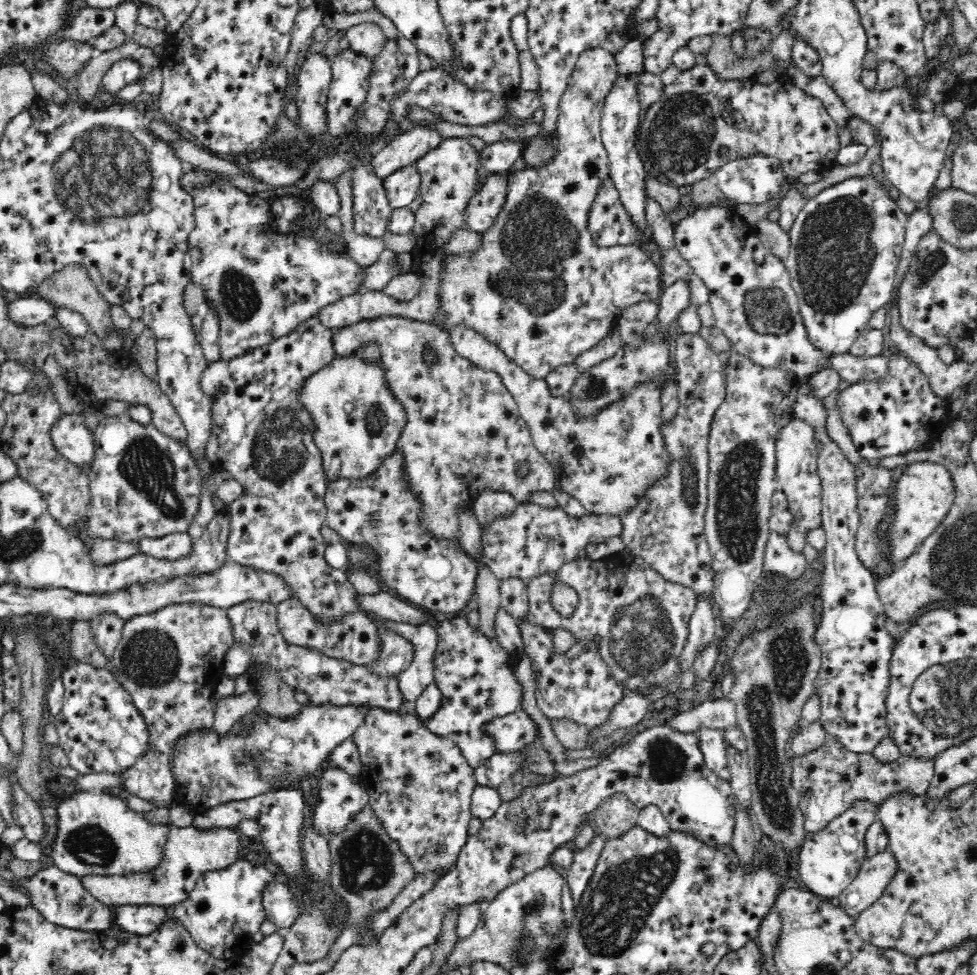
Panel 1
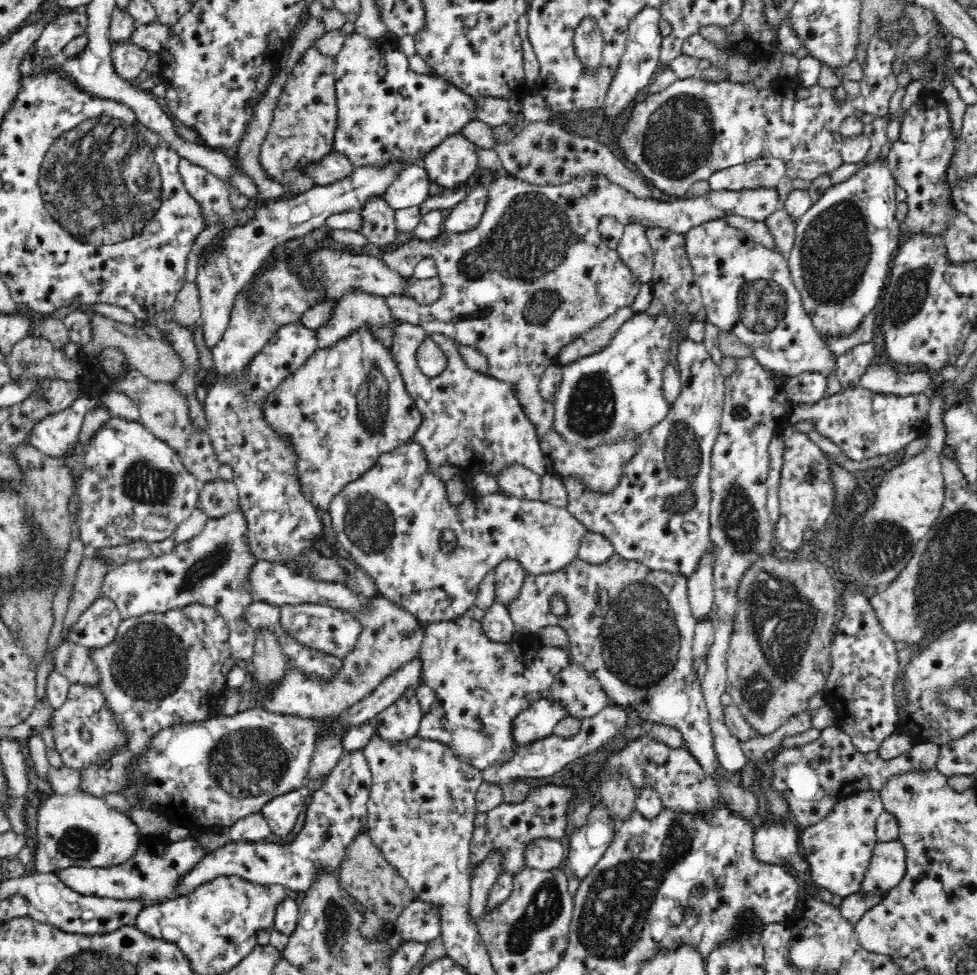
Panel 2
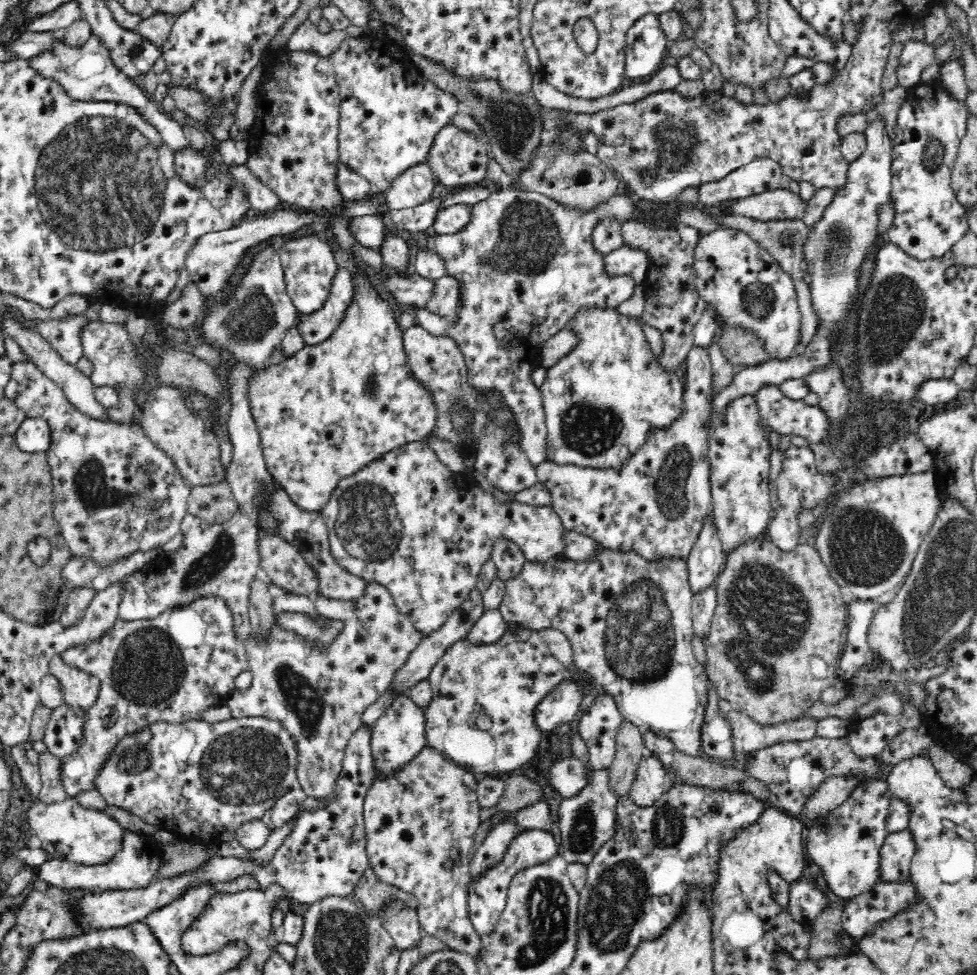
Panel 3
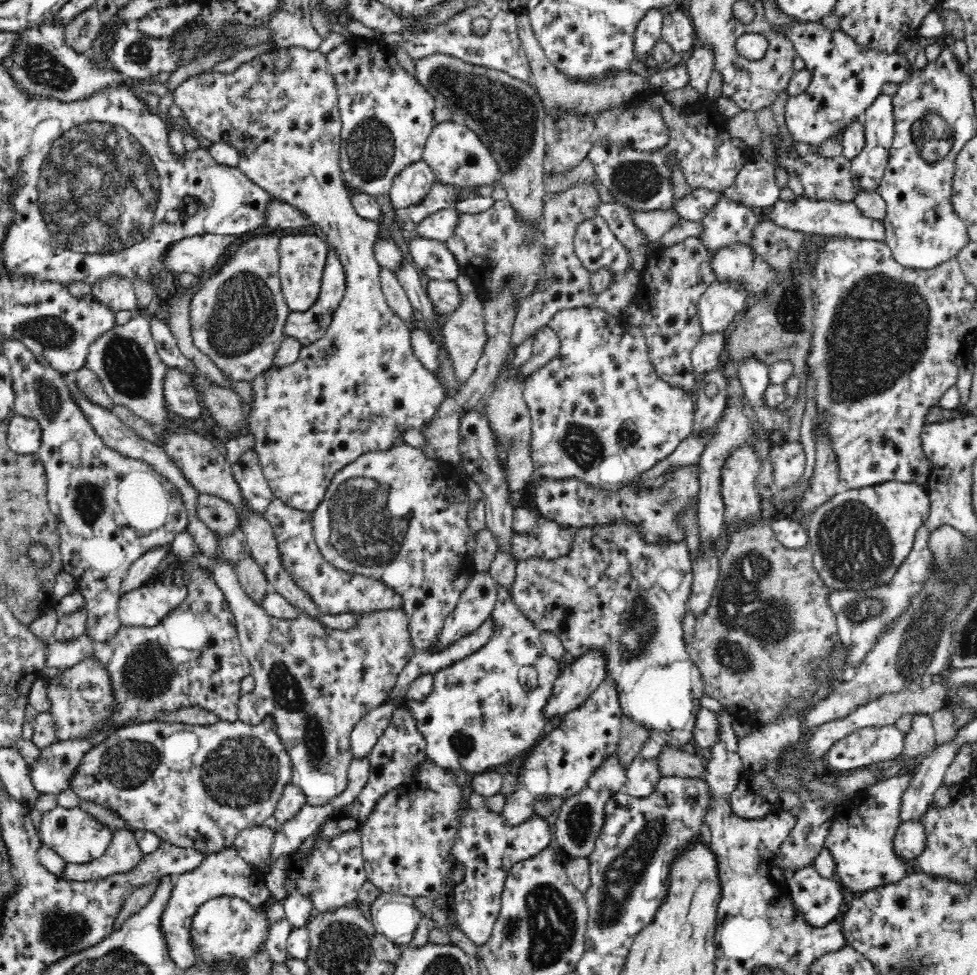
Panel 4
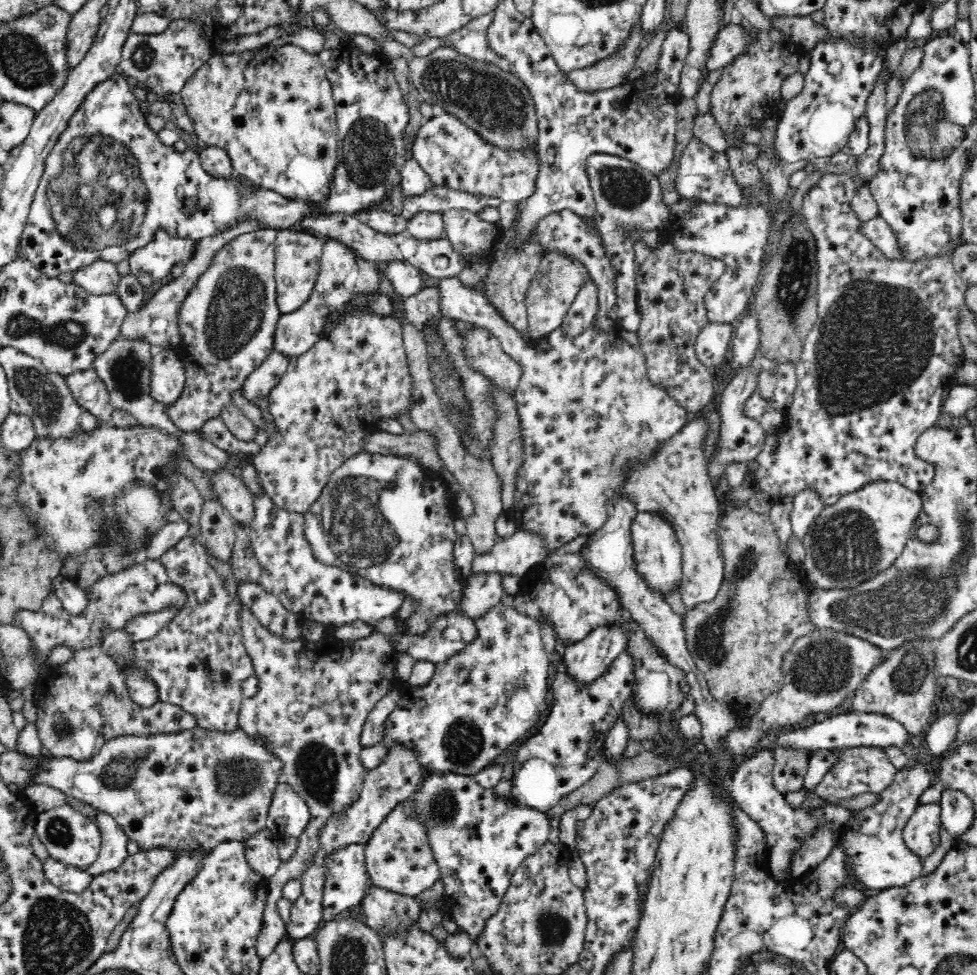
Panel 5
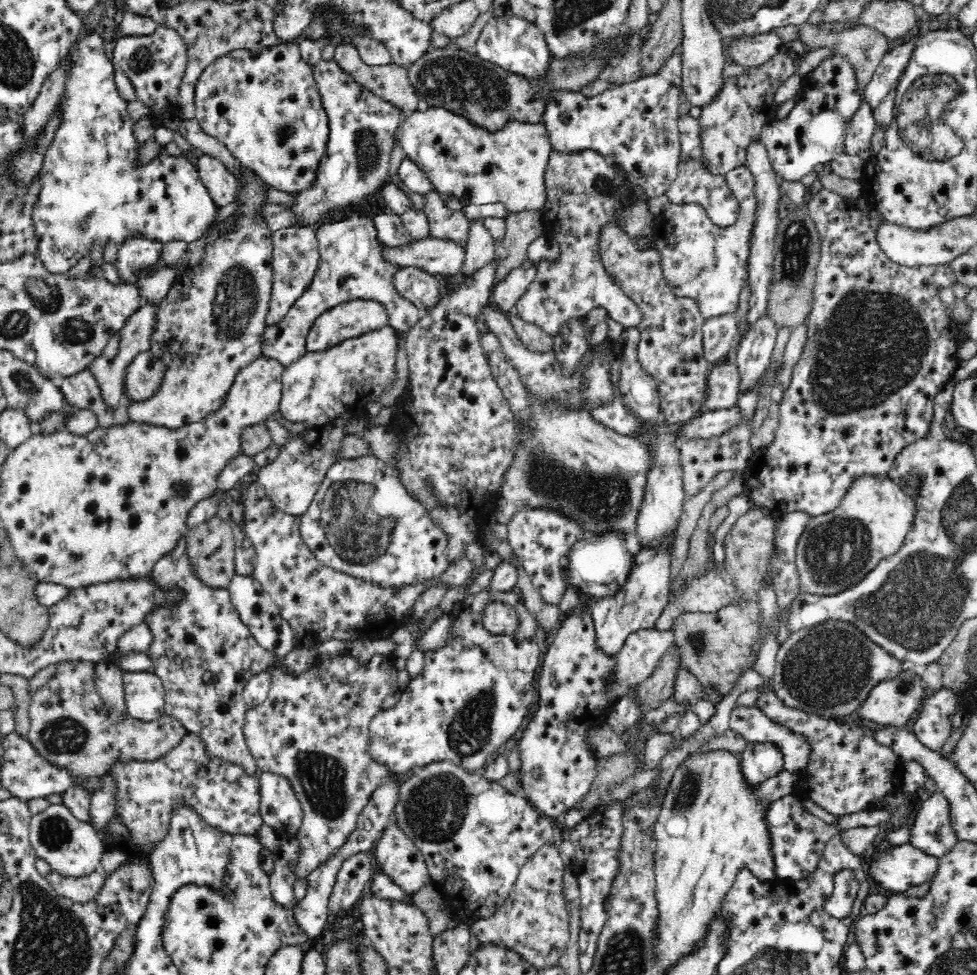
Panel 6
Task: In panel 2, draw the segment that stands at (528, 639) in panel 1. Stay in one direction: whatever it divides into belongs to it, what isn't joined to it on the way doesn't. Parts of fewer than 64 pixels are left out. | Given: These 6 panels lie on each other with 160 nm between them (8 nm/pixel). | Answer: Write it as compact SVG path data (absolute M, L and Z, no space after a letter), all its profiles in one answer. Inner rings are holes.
M514 560L500 562L494 571L497 600L508 607L514 602L514 598L518 598L527 574ZM572 659L554 675L547 698L580 722L596 716L610 704L610 697L596 675Z

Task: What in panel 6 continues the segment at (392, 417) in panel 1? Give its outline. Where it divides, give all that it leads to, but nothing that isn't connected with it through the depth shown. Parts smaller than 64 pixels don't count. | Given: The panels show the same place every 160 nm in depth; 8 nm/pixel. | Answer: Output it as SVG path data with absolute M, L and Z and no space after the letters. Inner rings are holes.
M282 42L258 52L232 50L215 58L195 82L194 106L200 128L222 142L239 165L251 170L264 185L292 194L314 186L320 162L329 150L330 119L322 105L313 65L304 61L296 42ZM388 324L344 339L328 350L307 352L285 368L279 413L288 422L304 422L306 429L282 443L275 457L257 470L258 482L281 511L301 515L310 506L330 466L342 458L342 440L349 436L346 426L358 418L367 421L367 407L380 402L384 390L396 382L398 349L399 332Z

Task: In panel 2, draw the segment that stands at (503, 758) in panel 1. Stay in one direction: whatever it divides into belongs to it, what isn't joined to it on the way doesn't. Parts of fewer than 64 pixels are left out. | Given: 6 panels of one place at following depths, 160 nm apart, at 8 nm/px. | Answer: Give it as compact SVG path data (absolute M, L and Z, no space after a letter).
M614 703L614 706L607 706L605 709L602 709L602 712L596 714L596 716L583 719L580 722L579 729L573 735L570 735L568 739L552 734L530 744L516 746L513 755L509 759L506 759L504 762L494 763L481 770L483 782L492 785L503 785L516 778L552 776L569 762L576 760L576 758L580 758L580 756L586 757L586 754L590 754L590 752L606 746L628 724L628 720L630 720L628 707Z

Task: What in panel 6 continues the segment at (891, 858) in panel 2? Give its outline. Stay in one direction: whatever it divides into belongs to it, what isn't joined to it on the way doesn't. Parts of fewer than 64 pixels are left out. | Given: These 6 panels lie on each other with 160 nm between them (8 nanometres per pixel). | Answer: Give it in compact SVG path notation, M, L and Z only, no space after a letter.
M942 792L932 794L918 809L911 826L909 845L936 859L957 844L949 820L949 804Z

